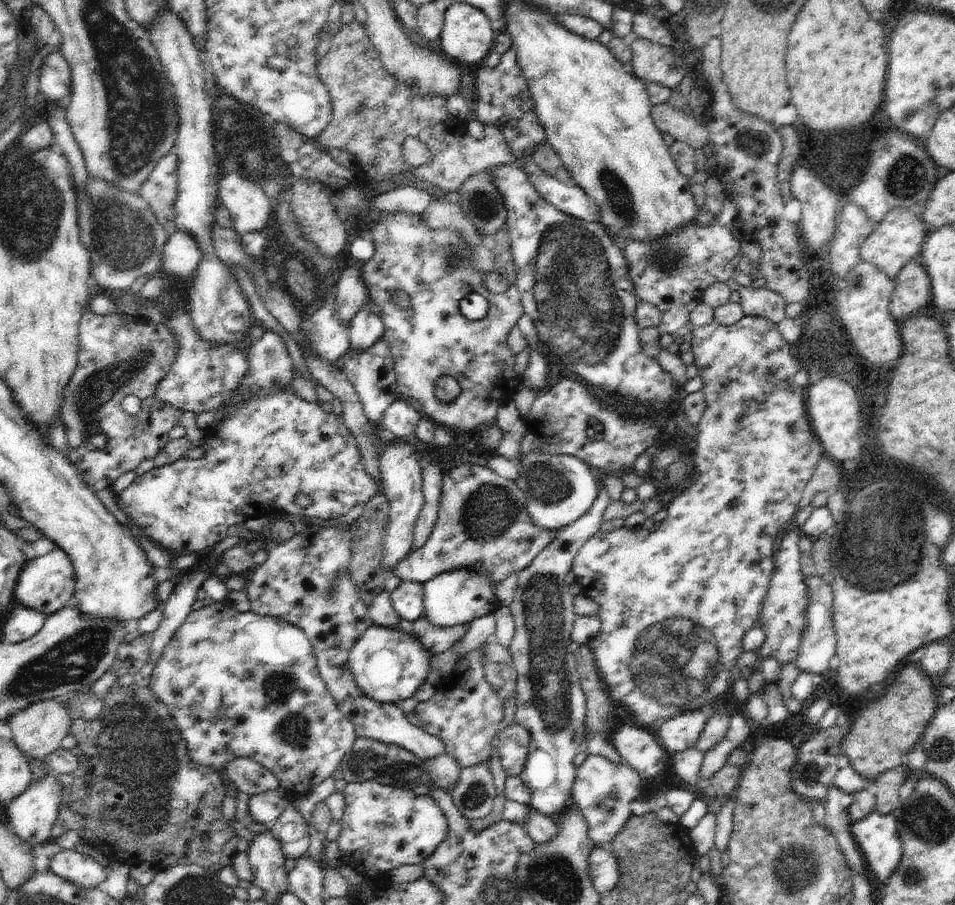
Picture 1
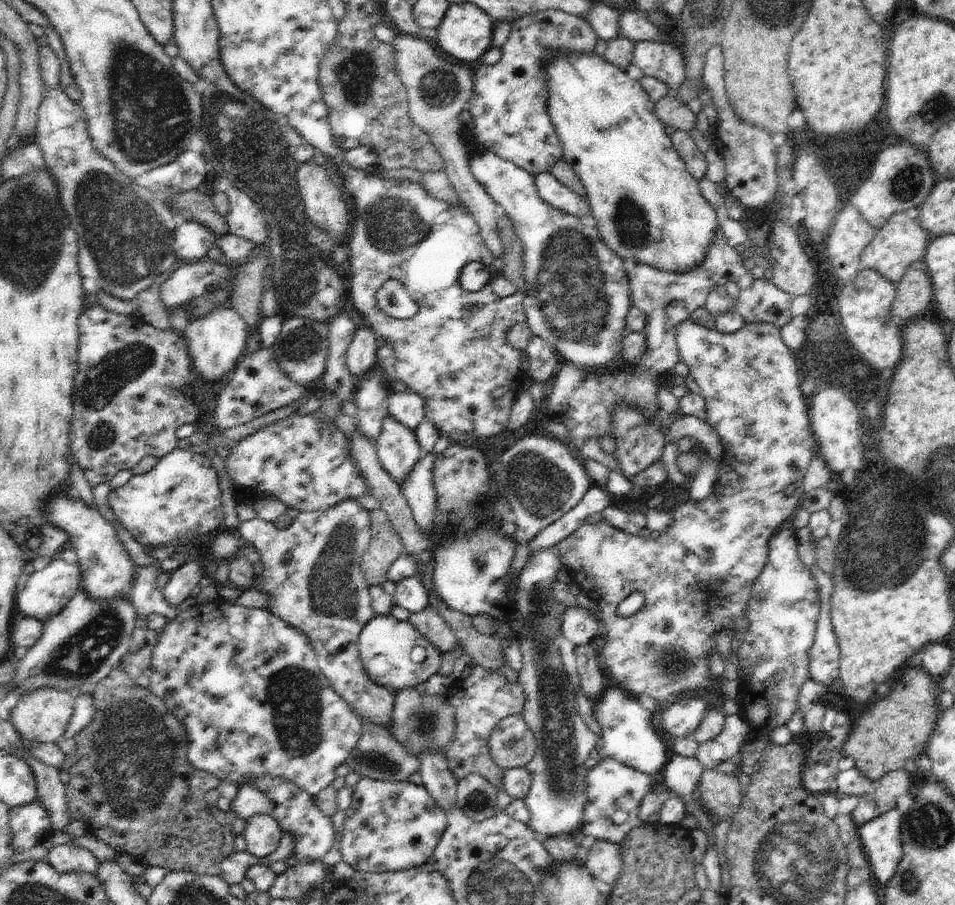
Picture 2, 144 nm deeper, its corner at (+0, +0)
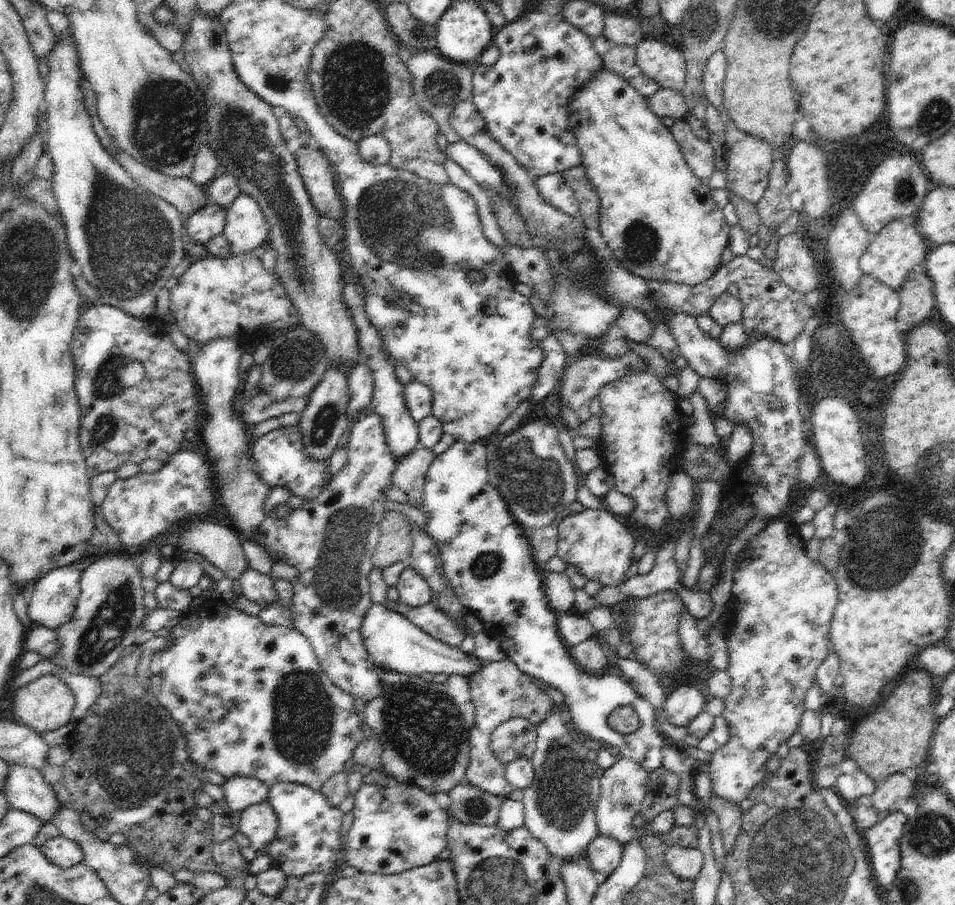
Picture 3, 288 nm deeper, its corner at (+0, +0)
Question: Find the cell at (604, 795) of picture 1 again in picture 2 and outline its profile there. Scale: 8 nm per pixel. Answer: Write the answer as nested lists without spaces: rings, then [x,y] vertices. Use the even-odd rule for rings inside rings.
[[[603,758],[597,760],[597,764],[591,770],[587,770],[585,782],[587,782],[585,790],[587,806],[581,818],[583,820],[583,826],[579,828],[581,836],[593,836],[595,842],[605,840],[611,844],[621,844],[633,828],[641,826],[641,822],[637,820],[637,810],[643,794],[651,790],[651,776],[635,768],[629,768],[623,760]]]

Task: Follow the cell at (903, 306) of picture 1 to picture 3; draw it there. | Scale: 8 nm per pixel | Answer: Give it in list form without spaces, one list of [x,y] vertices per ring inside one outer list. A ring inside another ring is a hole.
[[[915,268],[905,278],[903,286],[897,290],[899,294],[899,310],[895,314],[897,322],[919,326],[921,322],[929,322],[929,314],[937,304],[933,280],[923,272],[923,268]]]

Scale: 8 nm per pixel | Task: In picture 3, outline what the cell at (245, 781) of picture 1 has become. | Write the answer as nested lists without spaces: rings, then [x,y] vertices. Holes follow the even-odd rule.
[[[277,782],[269,788],[267,802],[279,818],[275,840],[269,844],[267,854],[273,858],[273,866],[279,868],[287,878],[301,878],[307,874],[329,874],[337,864],[343,862],[343,840],[339,838],[341,812],[327,804],[321,792],[313,792],[309,786],[293,782]]]

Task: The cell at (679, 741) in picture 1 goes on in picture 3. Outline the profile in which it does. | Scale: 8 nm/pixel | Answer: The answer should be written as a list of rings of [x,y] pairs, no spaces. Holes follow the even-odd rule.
[[[679,686],[675,692],[671,690],[667,700],[663,702],[663,710],[659,712],[659,720],[677,728],[687,728],[697,714],[705,710],[709,698],[701,696],[693,686]]]

